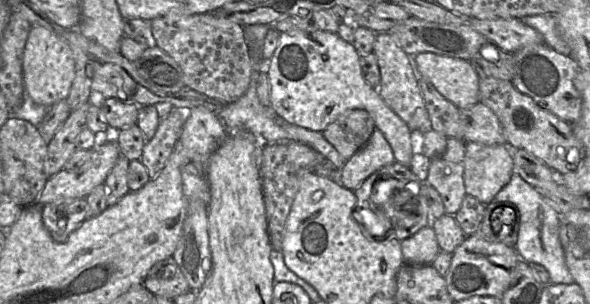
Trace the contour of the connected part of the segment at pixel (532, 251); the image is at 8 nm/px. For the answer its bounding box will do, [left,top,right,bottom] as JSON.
[495,173,574,284]

